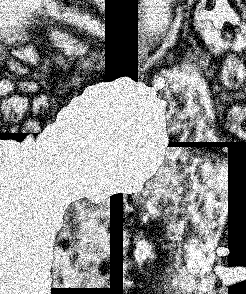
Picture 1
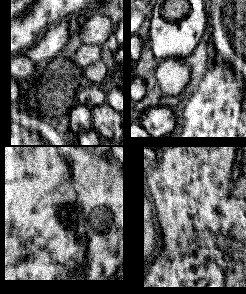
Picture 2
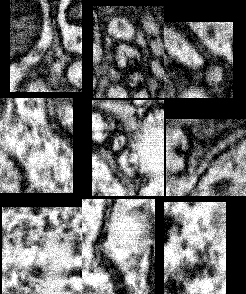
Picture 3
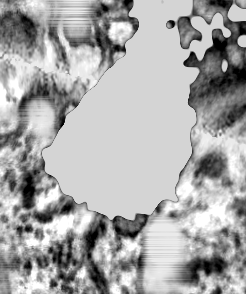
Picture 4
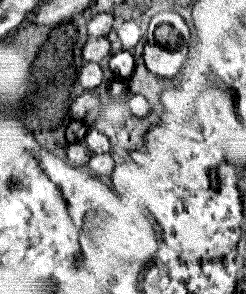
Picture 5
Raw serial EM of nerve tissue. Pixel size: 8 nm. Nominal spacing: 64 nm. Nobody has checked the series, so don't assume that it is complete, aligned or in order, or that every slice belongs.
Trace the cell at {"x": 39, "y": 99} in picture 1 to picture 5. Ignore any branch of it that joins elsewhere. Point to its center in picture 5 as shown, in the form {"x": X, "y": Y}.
{"x": 76, "y": 132}

